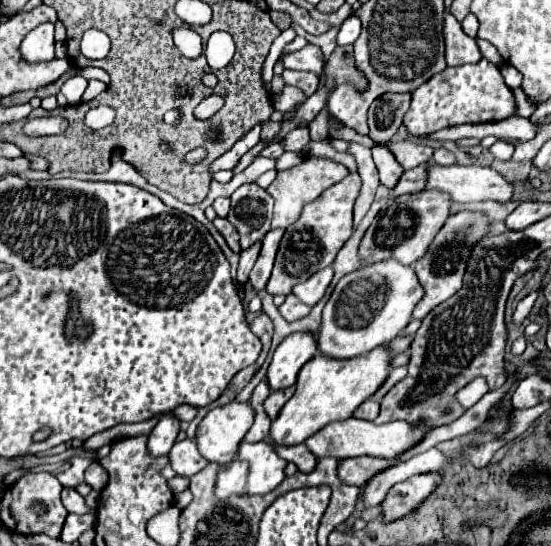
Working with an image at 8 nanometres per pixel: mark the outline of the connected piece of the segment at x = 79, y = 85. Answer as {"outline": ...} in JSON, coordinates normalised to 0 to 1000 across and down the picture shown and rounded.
{"outline":[[[132,141],[132,145],[125,145],[114,159],[111,159],[111,167],[114,167],[114,174],[122,178],[122,185],[125,185],[125,192],[140,192],[143,185],[147,185],[147,174],[154,170],[154,163],[158,163],[158,145],[151,145],[151,141]]]}

